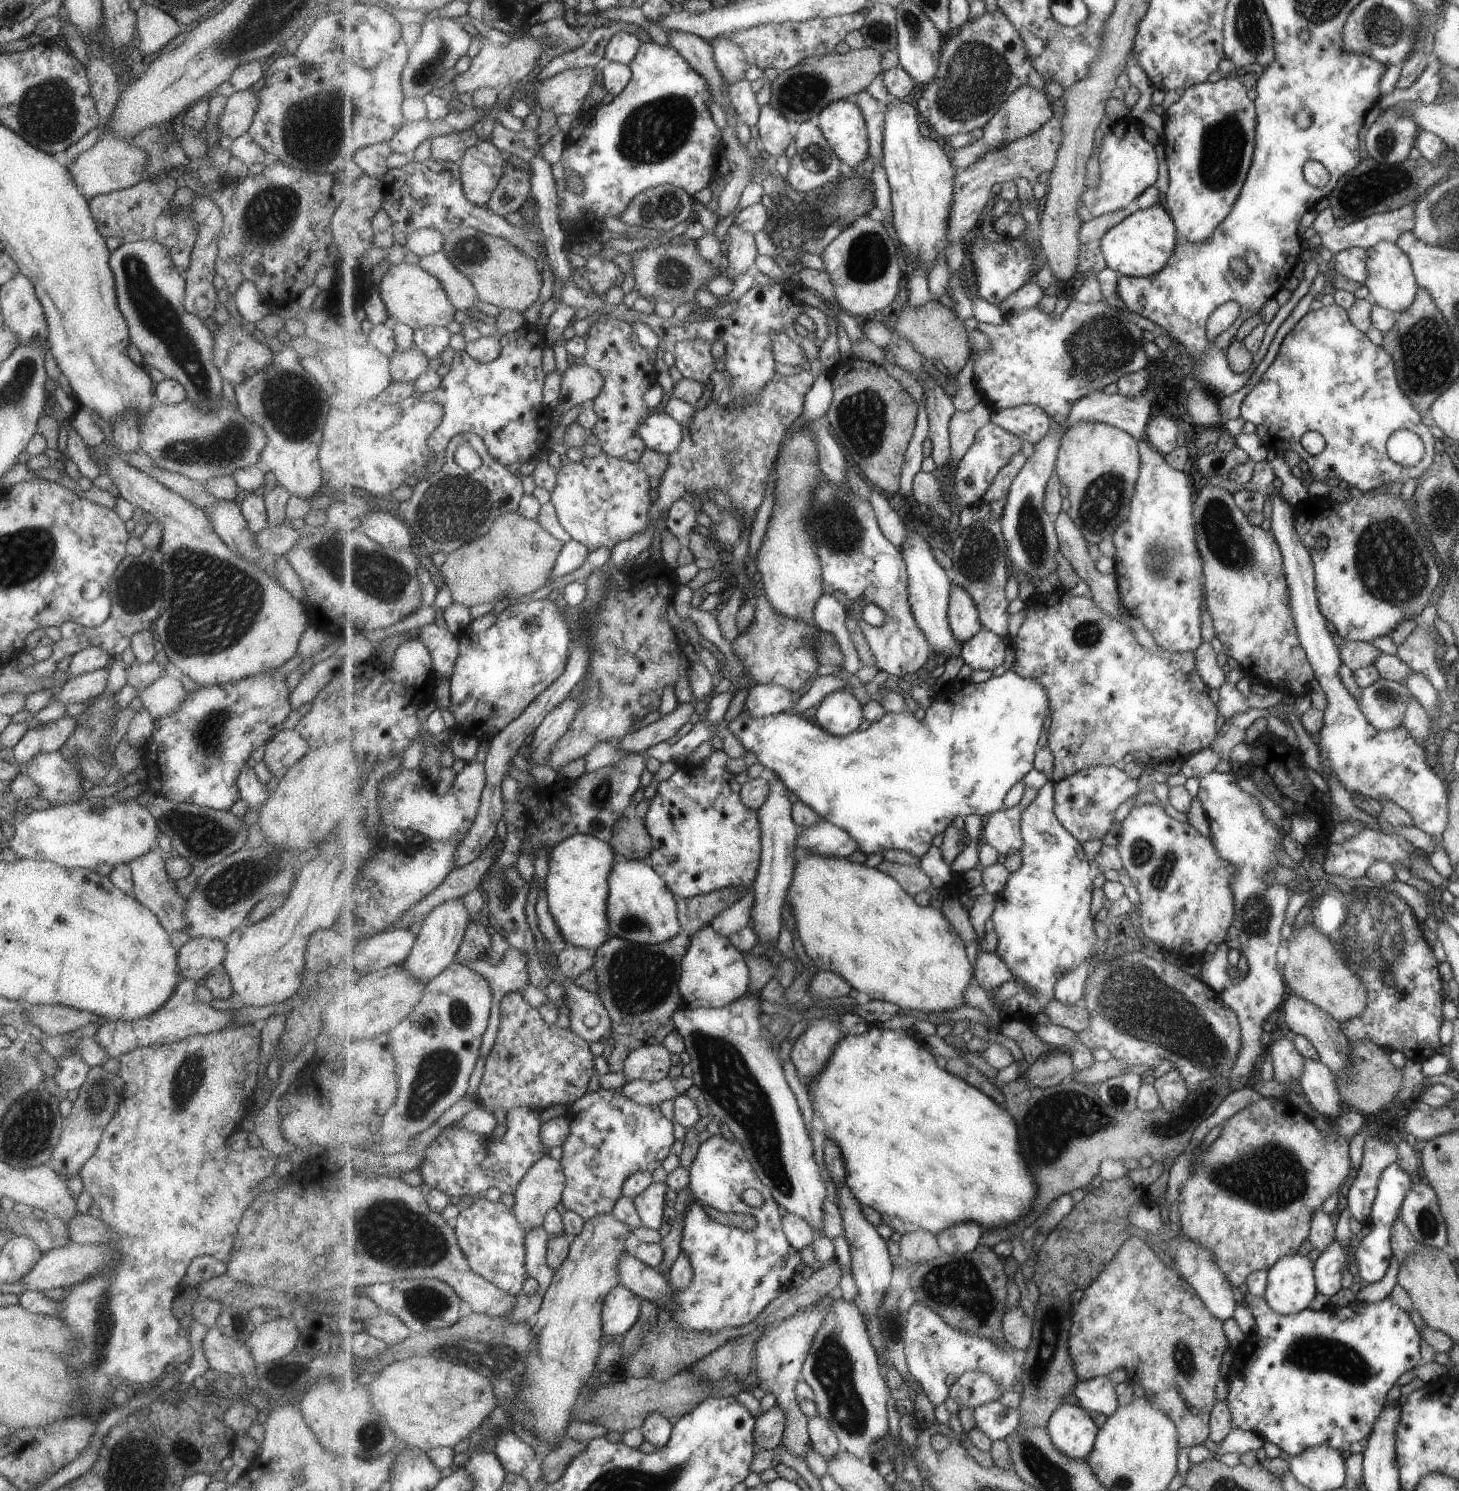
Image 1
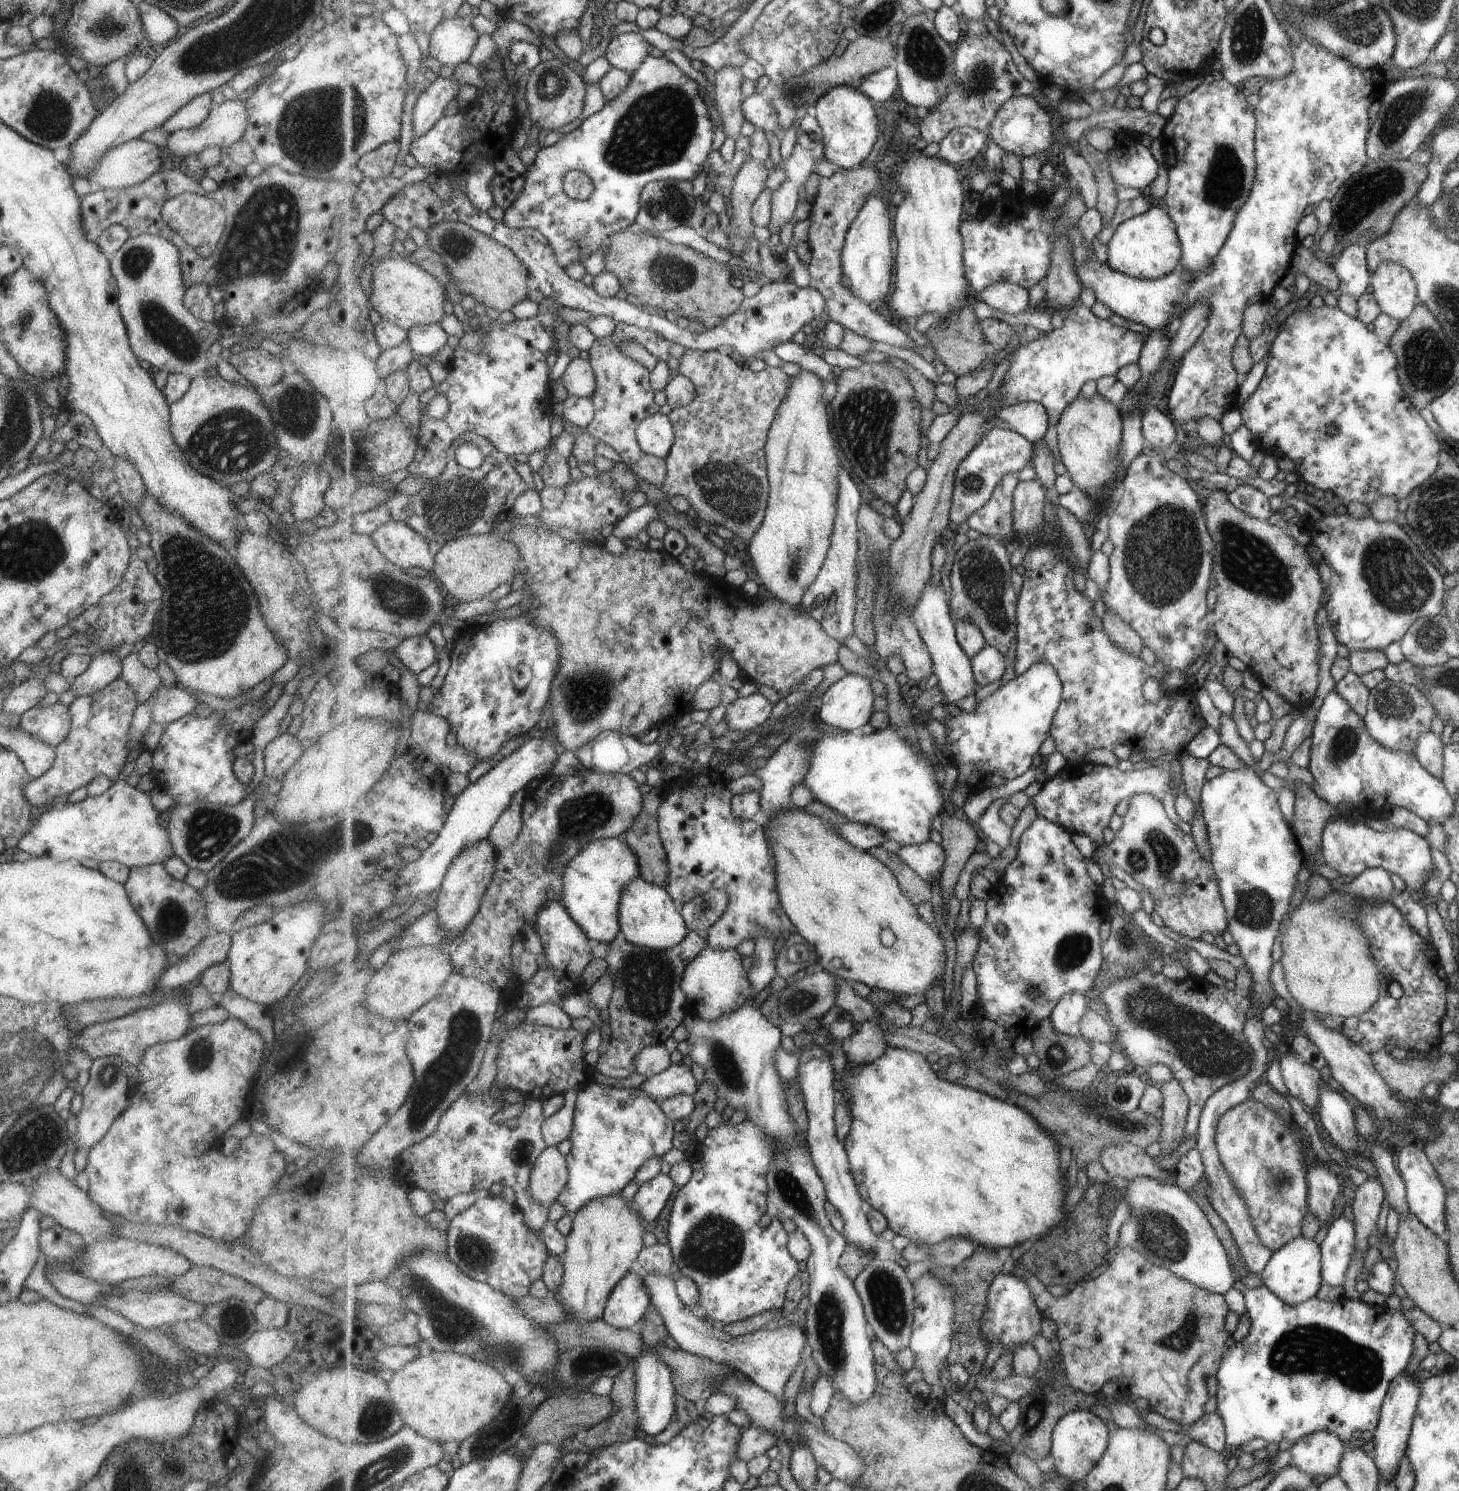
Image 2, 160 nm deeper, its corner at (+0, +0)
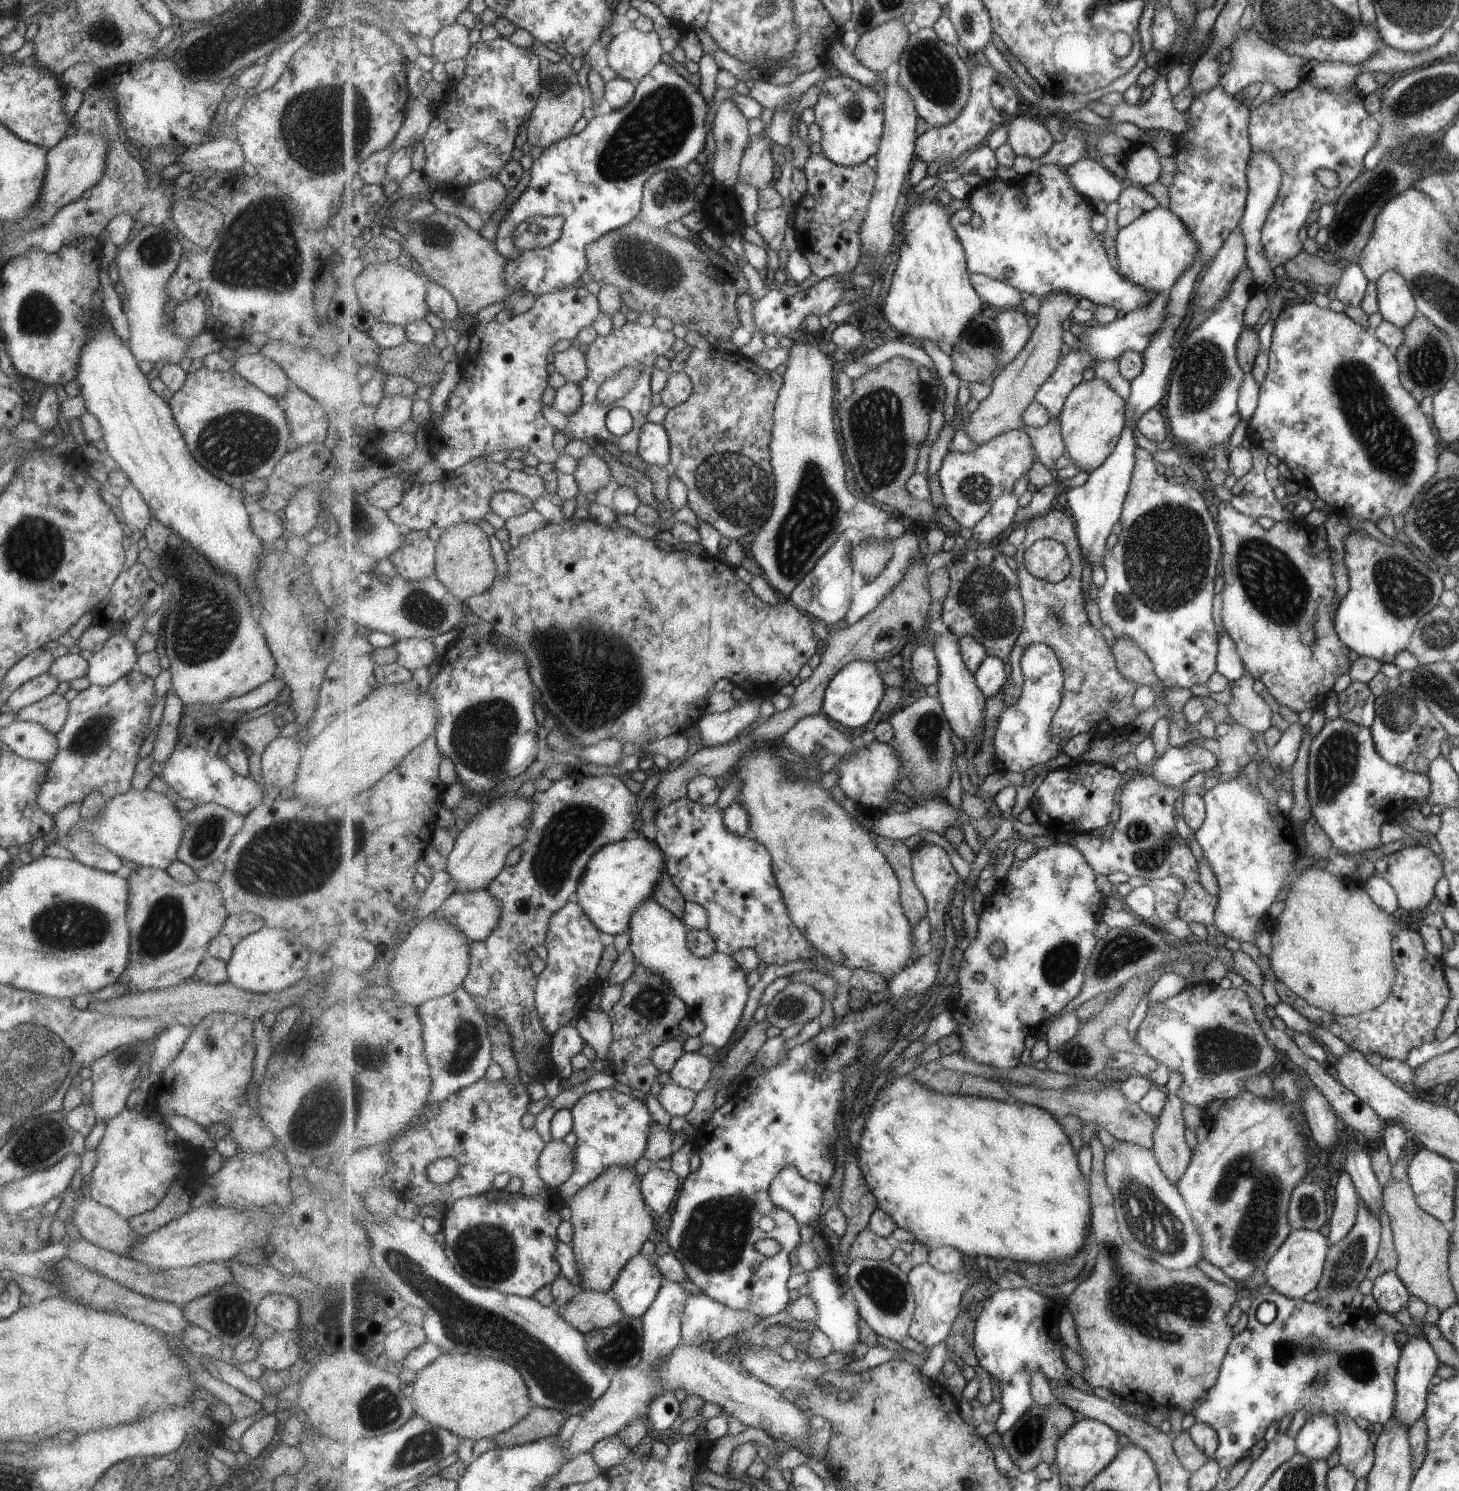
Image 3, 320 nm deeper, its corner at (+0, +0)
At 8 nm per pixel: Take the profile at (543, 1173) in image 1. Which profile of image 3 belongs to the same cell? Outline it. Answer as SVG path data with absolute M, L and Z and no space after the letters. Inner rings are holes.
M552 1139L546 1144L539 1159L541 1178L549 1187L558 1188L575 1172L575 1147L570 1148L562 1139Z

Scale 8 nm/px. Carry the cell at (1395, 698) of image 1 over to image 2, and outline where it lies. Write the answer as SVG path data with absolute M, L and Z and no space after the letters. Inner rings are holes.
M1385 678L1368 691L1366 713L1363 716L1367 732L1380 745L1400 753L1413 753L1416 738L1429 731L1435 713L1427 697L1415 686L1394 683Z

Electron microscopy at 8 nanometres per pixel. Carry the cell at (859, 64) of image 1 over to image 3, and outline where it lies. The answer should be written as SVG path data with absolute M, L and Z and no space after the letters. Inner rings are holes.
M902 18L887 21L885 24L879 25L877 28L870 30L860 37L854 53L859 57L859 60L871 70L875 72L885 70L894 73L906 50L907 43L912 35L912 30L912 24L905 24Z

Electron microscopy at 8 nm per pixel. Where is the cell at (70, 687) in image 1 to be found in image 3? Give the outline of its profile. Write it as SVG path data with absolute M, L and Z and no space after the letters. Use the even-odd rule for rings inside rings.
M124 632L113 633L103 643L101 650L92 653L88 660L87 680L91 685L113 684L119 677L135 669L138 653L134 642L129 641Z

